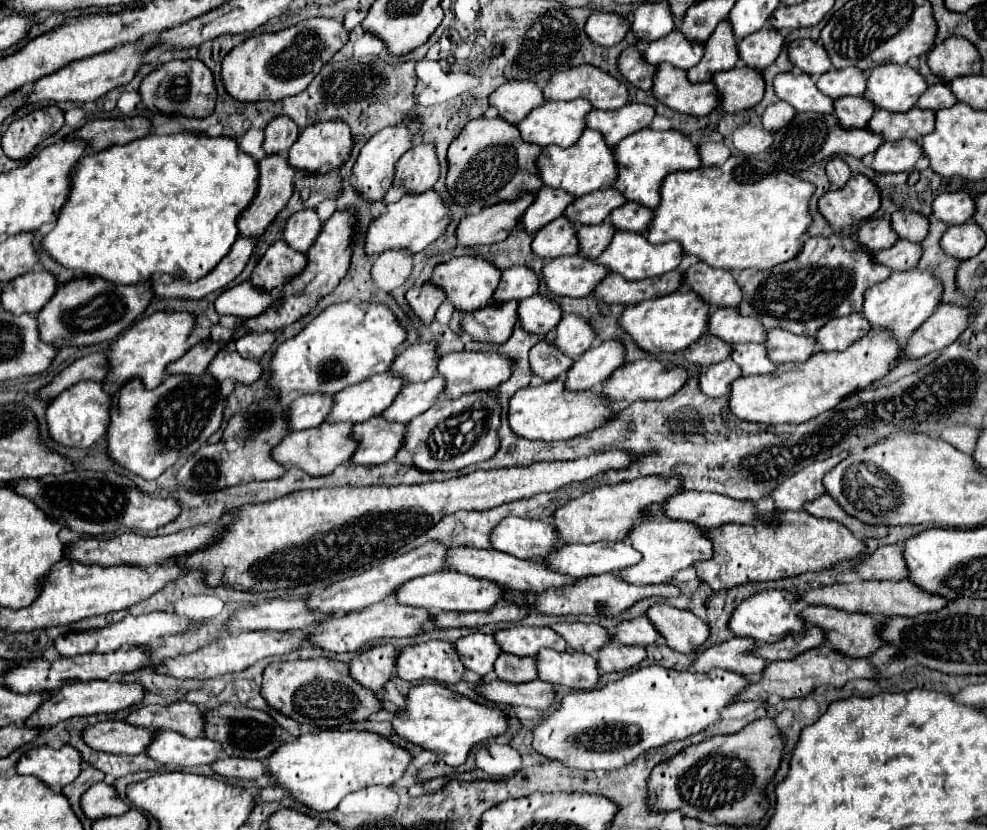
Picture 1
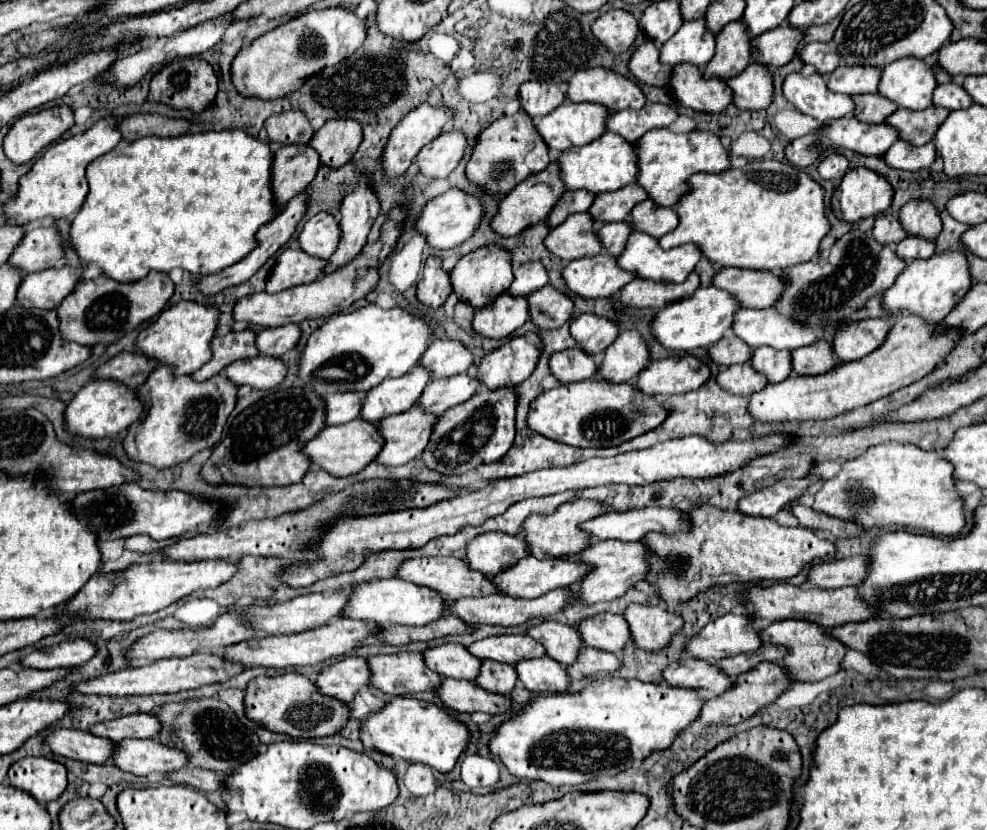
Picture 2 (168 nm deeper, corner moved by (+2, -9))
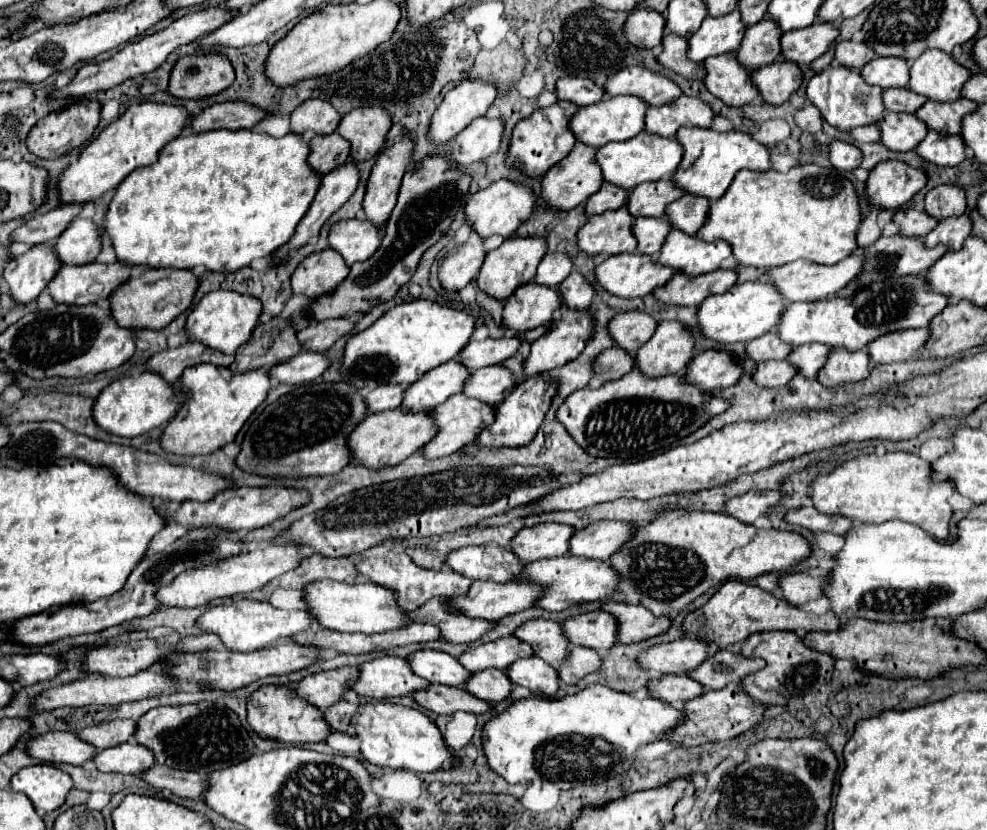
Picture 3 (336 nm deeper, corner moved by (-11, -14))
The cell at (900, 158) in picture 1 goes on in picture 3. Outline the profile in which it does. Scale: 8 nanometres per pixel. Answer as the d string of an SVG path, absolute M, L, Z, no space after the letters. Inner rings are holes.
M929 131L925 139L915 147L917 155L929 163L941 167L955 167L965 157L965 143L961 135L939 135Z

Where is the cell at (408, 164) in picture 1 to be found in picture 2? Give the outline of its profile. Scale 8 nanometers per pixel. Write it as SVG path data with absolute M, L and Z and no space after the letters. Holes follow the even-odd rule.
M448 130L432 140L418 154L418 168L422 174L432 178L446 178L462 160L466 152L466 136L462 130Z

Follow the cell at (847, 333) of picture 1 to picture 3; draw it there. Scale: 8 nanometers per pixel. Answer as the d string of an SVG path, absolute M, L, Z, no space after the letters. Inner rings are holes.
M907 329L881 335L867 345L867 353L873 363L895 363L907 361L919 355L927 341L929 329Z

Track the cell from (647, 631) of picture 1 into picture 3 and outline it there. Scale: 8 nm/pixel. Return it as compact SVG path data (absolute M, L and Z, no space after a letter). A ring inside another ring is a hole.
M605 611L571 617L563 623L563 631L573 645L589 647L601 653L609 651L615 643L619 643L619 621Z

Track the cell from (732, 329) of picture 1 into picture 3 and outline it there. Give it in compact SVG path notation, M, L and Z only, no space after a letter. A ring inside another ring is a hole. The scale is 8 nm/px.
M905 275L899 279L887 279L873 283L853 297L833 297L811 303L785 305L777 335L781 341L799 347L807 343L823 343L827 347L841 347L847 351L859 351L879 335L915 327L927 327L929 321L943 311L949 303L947 297L935 295L927 289L923 275Z

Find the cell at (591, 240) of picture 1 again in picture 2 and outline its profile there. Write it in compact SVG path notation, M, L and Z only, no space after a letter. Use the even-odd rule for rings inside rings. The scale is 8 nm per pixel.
M630 220L608 222L598 230L598 238L600 238L604 250L616 258L618 258L618 254L624 252L630 234L632 234L632 222Z

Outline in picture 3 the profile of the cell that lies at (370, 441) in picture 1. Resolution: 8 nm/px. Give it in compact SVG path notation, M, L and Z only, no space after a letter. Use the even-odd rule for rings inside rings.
M457 393L457 395L451 395L439 407L435 407L429 415L431 415L431 419L437 425L437 435L429 443L425 443L421 447L421 451L423 451L425 459L439 459L443 455L455 453L461 447L465 447L467 443L475 441L475 437L479 435L479 431L493 421L493 407L485 405L485 403L477 401L477 399L469 399L463 393Z

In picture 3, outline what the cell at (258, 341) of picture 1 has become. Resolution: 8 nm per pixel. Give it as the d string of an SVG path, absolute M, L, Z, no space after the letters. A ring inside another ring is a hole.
M325 319L319 323L311 323L309 327L297 331L297 339L303 351L323 353L327 351L339 337L347 335L353 329L353 319Z

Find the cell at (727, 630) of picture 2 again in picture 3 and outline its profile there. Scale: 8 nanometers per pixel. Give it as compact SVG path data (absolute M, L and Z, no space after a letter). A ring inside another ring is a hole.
M685 637L685 639L673 641L673 643L663 643L663 645L651 647L643 655L639 655L639 661L649 671L683 675L683 673L699 667L699 663L703 663L703 659L707 659L709 655L715 655L715 651L717 651L717 647L711 647L705 641Z

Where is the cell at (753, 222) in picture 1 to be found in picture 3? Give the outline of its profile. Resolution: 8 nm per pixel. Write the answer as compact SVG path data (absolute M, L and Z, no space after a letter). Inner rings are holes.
M797 165L787 173L739 171L725 195L717 201L711 201L705 225L701 227L701 231L697 231L695 237L701 241L727 241L737 263L745 267L771 269L795 259L805 259L819 265L835 265L837 261L851 255L851 251L857 247L855 231L859 227L859 221L861 215L857 193L843 173L819 165Z

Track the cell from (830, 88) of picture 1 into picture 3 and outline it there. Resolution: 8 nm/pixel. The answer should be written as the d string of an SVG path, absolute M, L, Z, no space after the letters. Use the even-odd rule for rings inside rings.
M877 57L861 69L865 83L877 85L881 89L907 87L909 83L909 63L897 57Z

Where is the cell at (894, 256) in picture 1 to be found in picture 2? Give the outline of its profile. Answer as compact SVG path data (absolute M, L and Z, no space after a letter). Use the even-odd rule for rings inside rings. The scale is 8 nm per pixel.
M908 236L896 246L896 254L906 262L916 258L930 258L934 252L936 252L936 240L922 236Z

